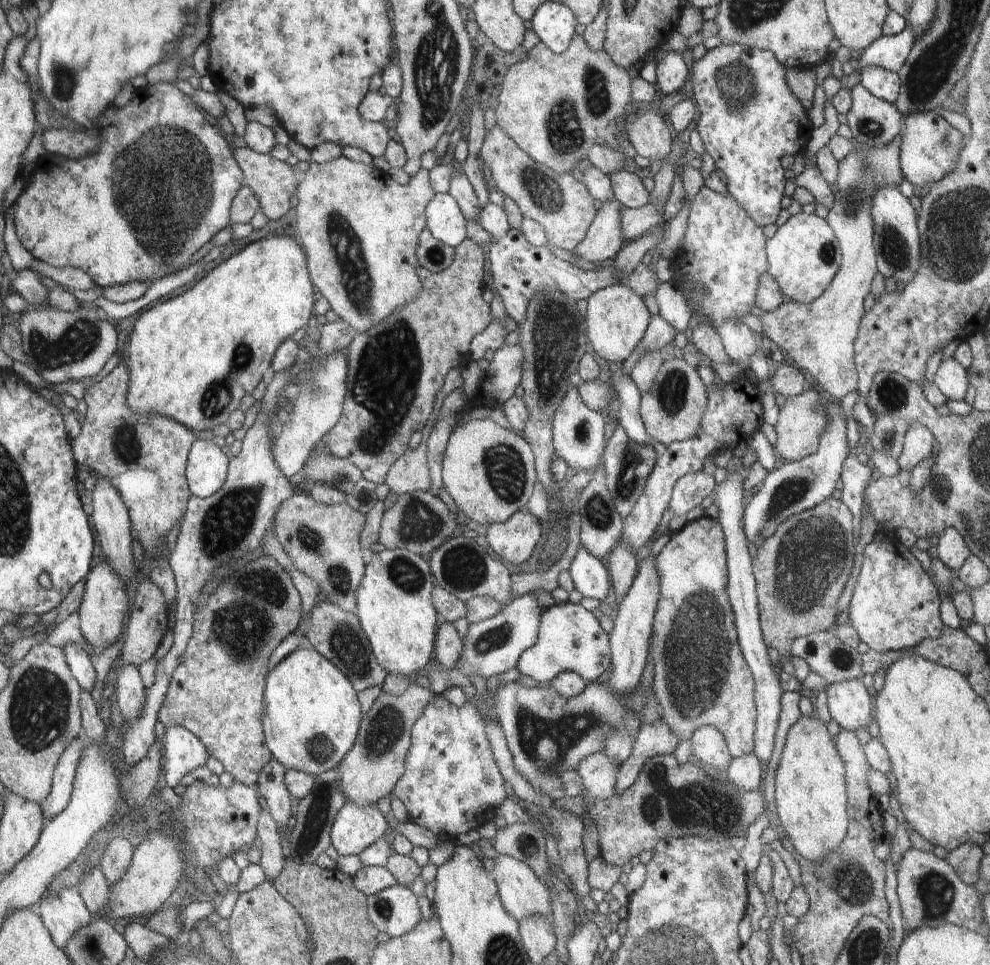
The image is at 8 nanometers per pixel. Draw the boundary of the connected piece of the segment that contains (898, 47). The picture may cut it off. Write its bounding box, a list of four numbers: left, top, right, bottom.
[860,26,915,73]

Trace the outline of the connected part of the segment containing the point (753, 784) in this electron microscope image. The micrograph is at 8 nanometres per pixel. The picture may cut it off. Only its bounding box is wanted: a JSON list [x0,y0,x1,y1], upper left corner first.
[724,753,763,791]

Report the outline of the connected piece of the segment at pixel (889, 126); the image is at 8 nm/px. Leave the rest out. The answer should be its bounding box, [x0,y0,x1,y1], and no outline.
[848,84,903,148]

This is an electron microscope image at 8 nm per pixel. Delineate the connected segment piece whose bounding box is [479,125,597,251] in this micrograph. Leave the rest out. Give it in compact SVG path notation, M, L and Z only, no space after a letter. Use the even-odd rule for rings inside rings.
M497 125L491 130L486 129L479 157L482 167L486 164L492 171L492 188L516 202L523 218L538 222L554 247L572 251L586 239L597 214L595 199L572 173L557 174L549 167L536 163Z

